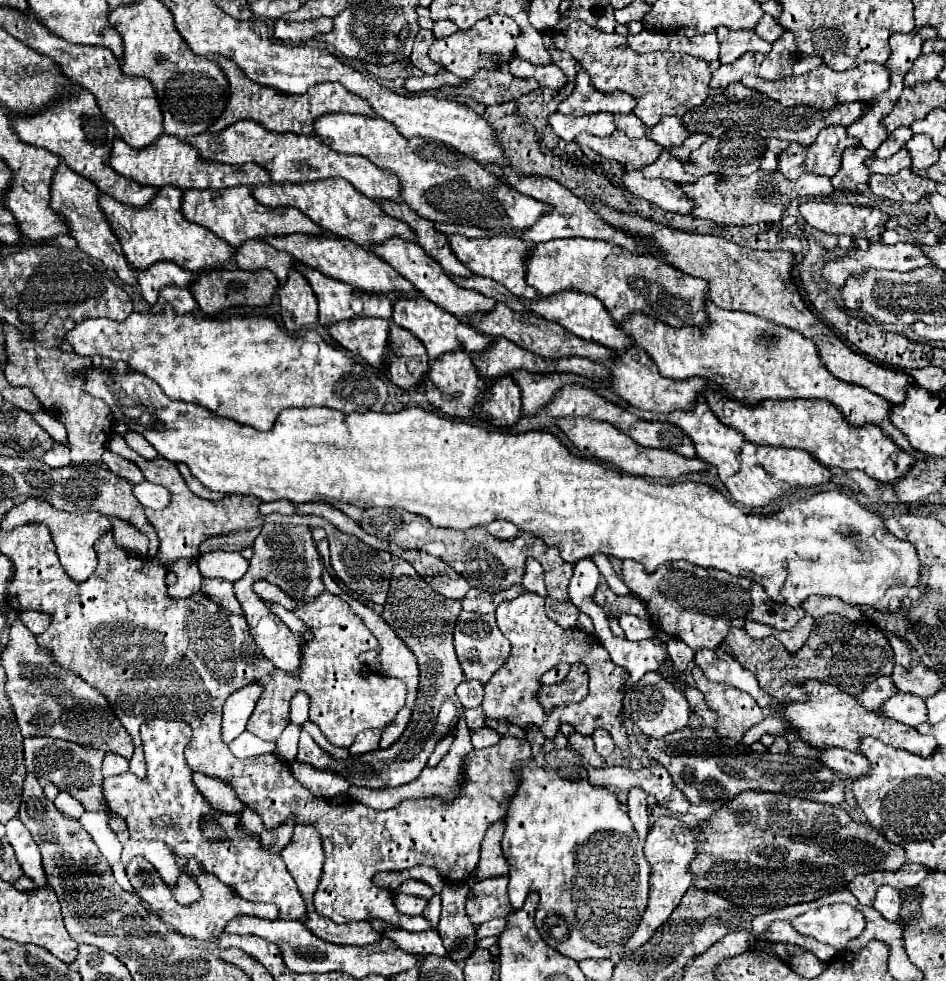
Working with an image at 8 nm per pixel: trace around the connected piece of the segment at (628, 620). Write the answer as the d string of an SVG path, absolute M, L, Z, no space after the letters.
M622 614L620 616L620 626L626 632L626 638L628 640L644 640L648 636L654 636L652 622L650 620L640 620L638 616Z

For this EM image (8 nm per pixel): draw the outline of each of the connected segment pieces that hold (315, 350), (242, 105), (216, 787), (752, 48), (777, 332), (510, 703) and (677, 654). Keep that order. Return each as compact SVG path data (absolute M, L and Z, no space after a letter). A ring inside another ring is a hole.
M170 306L160 314L138 314L132 312L124 322L110 318L88 318L78 322L64 338L76 354L80 356L106 356L110 360L124 360L134 372L146 374L154 380L168 398L194 402L218 416L236 420L240 424L272 430L278 414L286 408L306 408L306 406L326 406L338 408L340 412L382 412L382 406L388 400L384 372L372 368L362 358L352 358L342 350L326 344L318 332L308 330L306 336L295 338L268 316L232 316L228 320L206 318L184 314L178 316Z
M214 56L214 60L224 70L230 82L230 100L228 100L228 108L224 110L224 114L212 124L210 132L220 132L238 120L254 120L272 132L296 132L304 136L314 136L314 120L318 120L324 114L348 112L348 114L362 114L370 118L376 116L376 112L372 112L370 104L364 98L348 92L338 82L322 82L322 84L312 86L306 94L288 96L284 92L276 92L274 88L248 80L248 76L244 76L244 72L240 72L240 68L236 68L236 64L232 64L232 60L224 56Z
M194 774L194 784L206 796L208 804L212 804L212 808L216 808L220 812L241 813L245 808L245 804L236 796L232 786L224 784L222 780L202 776L202 774Z
M726 26L716 28L720 42L720 62L730 64L746 52L770 52L770 42L762 40L754 30L730 30Z
M710 300L706 304L706 312L710 316L710 324L706 328L672 328L644 314L634 314L618 326L628 336L632 336L638 346L642 346L642 350L656 362L660 374L666 378L686 380L692 376L700 376L712 380L728 396L750 408L756 408L764 400L774 398L824 398L840 410L850 426L880 426L880 430L902 452L910 452L910 456L926 460L926 456L916 452L908 444L908 438L890 422L892 404L882 396L860 388L858 384L842 382L826 372L812 340L806 340L806 336L800 336L800 332L772 324L760 316L718 308Z
M524 592L514 600L504 600L496 610L496 622L500 632L510 640L512 652L506 664L496 672L496 676L492 676L488 684L484 684L486 694L484 694L482 708L488 718L504 718L520 728L538 726L548 738L554 738L556 732L560 730L560 724L564 722L572 724L584 736L590 736L594 728L606 728L612 734L616 746L622 750L628 750L628 740L626 740L628 734L620 718L622 700L624 700L622 688L628 680L628 672L612 664L608 650L602 648L596 636L580 628L564 630L556 622L548 620L544 612L544 598L536 596L534 592ZM563 662L570 665L584 662L588 666L590 692L582 702L568 704L564 708L556 708L552 714L546 714L542 706L534 700L534 694L540 688L538 678L546 670Z
M672 638L666 644L666 650L668 650L668 656L670 656L670 660L678 672L684 672L688 662L694 658L694 650L690 650L682 640L676 640L676 638Z

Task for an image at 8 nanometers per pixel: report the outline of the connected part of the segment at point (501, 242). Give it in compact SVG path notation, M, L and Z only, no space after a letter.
M452 234L448 238L450 238L450 246L452 246L452 252L456 254L456 258L466 268L470 268L474 274L500 282L502 286L506 286L518 298L524 298L524 300L530 300L530 302L536 302L540 298L536 288L526 284L526 260L528 260L528 252L530 252L530 244L526 240L520 240L518 236L466 238L466 236L460 236L460 234Z

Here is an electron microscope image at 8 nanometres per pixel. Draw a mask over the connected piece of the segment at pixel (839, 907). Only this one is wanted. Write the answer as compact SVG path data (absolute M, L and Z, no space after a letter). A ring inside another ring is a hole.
M828 904L818 910L810 910L792 920L794 928L804 936L814 936L838 952L846 948L846 942L860 936L864 930L864 914L850 904Z

